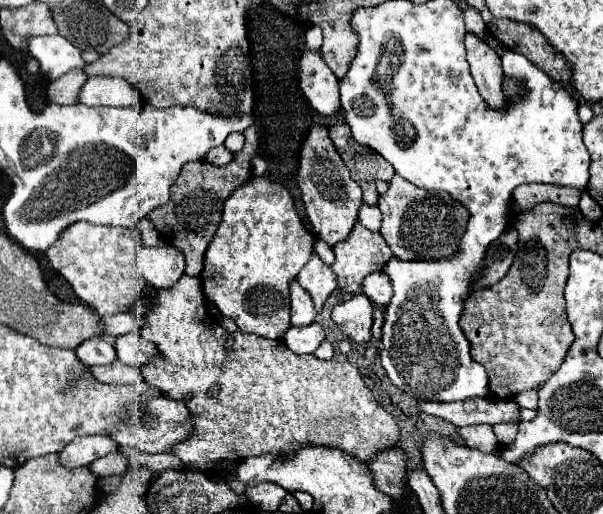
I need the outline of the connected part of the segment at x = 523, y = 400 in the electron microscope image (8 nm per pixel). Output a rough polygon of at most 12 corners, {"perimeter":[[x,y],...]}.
{"perimeter":[[524,390],[514,400],[522,408],[536,410],[536,390]]}

